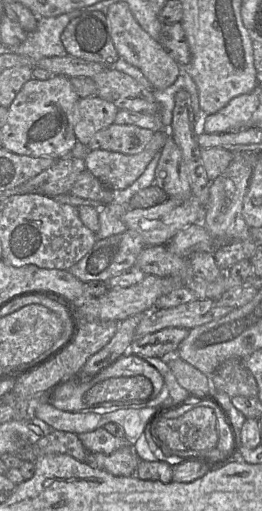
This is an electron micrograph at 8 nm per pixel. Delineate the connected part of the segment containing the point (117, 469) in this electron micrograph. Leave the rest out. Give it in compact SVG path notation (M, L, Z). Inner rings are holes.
M134 445L124 446L111 454L89 453L87 463L115 476L135 476L142 459L138 456Z

